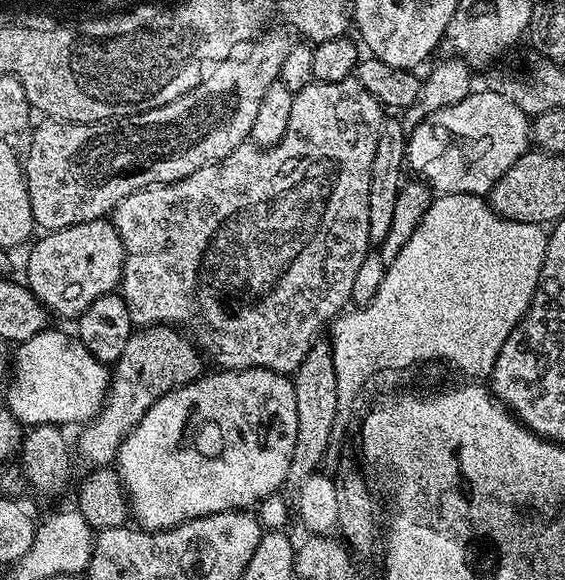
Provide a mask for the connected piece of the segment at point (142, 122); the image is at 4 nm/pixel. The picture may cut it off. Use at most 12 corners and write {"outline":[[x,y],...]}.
{"outline":[[278,60],[108,122],[43,121],[35,227],[106,218],[250,138]]}

